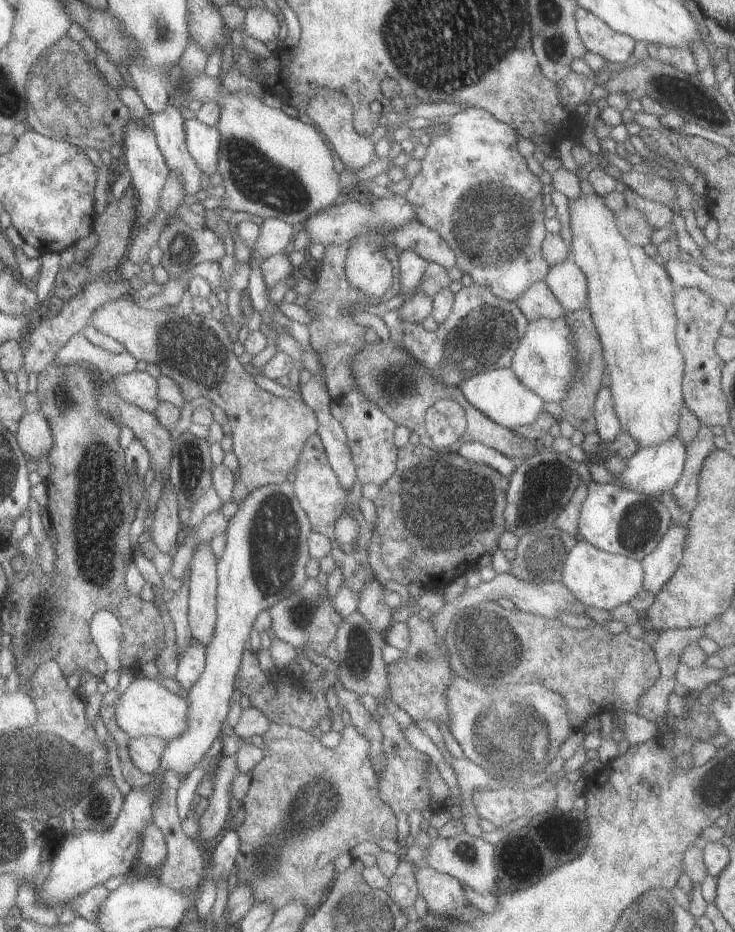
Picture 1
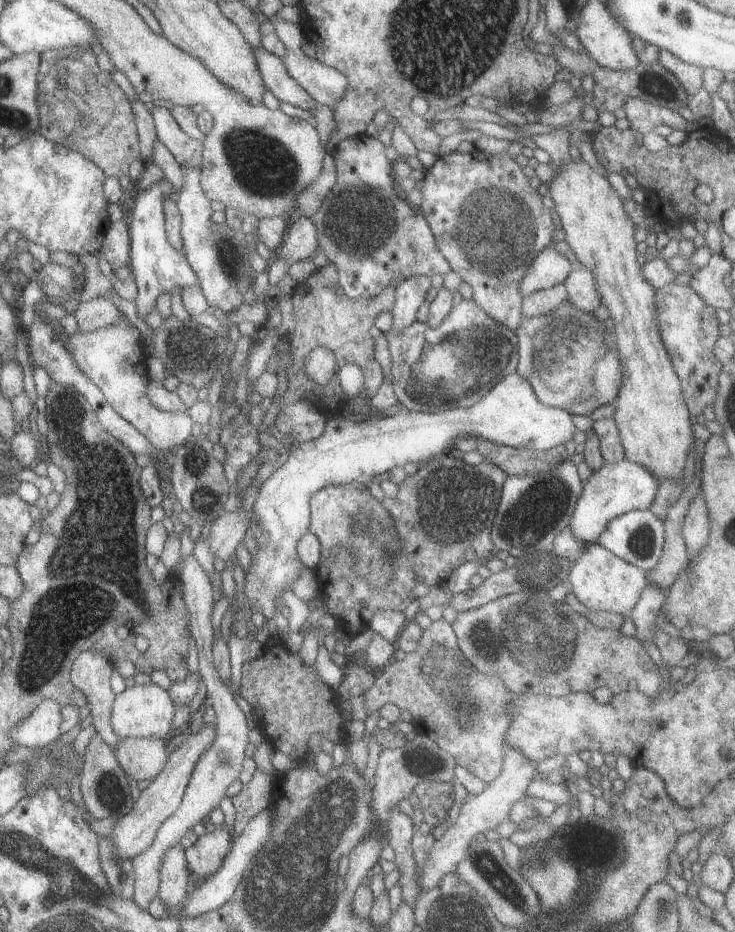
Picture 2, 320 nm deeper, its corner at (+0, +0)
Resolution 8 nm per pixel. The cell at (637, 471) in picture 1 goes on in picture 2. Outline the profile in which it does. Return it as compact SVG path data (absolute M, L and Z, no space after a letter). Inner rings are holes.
M625 458L616 463L604 462L582 485L582 492L577 497L568 522L571 534L584 542L585 546L595 543L612 518L633 509L647 509L655 496L657 485L648 470Z

